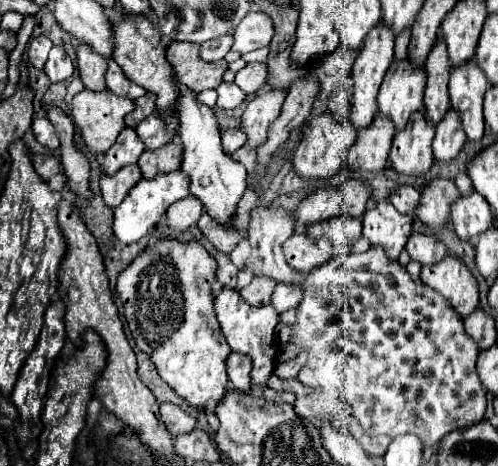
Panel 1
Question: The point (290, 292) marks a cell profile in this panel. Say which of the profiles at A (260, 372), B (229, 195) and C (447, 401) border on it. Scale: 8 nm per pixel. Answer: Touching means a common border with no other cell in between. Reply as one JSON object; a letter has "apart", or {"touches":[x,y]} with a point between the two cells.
{"A":{"touches":[274,308]},"B":"apart","C":{"touches":[295,283]}}

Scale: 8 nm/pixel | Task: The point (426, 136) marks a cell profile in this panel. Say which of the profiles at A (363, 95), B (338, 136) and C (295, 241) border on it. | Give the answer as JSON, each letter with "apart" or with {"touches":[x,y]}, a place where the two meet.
{"A":"apart","B":"apart","C":"apart"}

